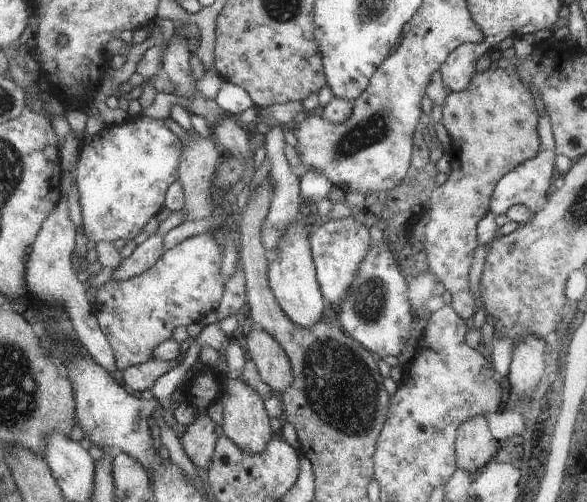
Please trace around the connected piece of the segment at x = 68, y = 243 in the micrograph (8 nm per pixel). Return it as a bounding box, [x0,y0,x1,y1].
[25,193,124,385]

